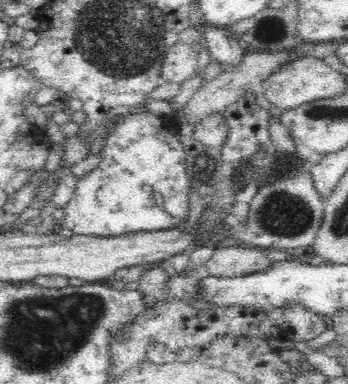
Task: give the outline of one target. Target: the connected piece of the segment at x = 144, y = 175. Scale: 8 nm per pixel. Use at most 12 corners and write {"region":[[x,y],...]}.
{"region":[[126,114],[62,207],[101,237],[183,224],[174,116]]}

